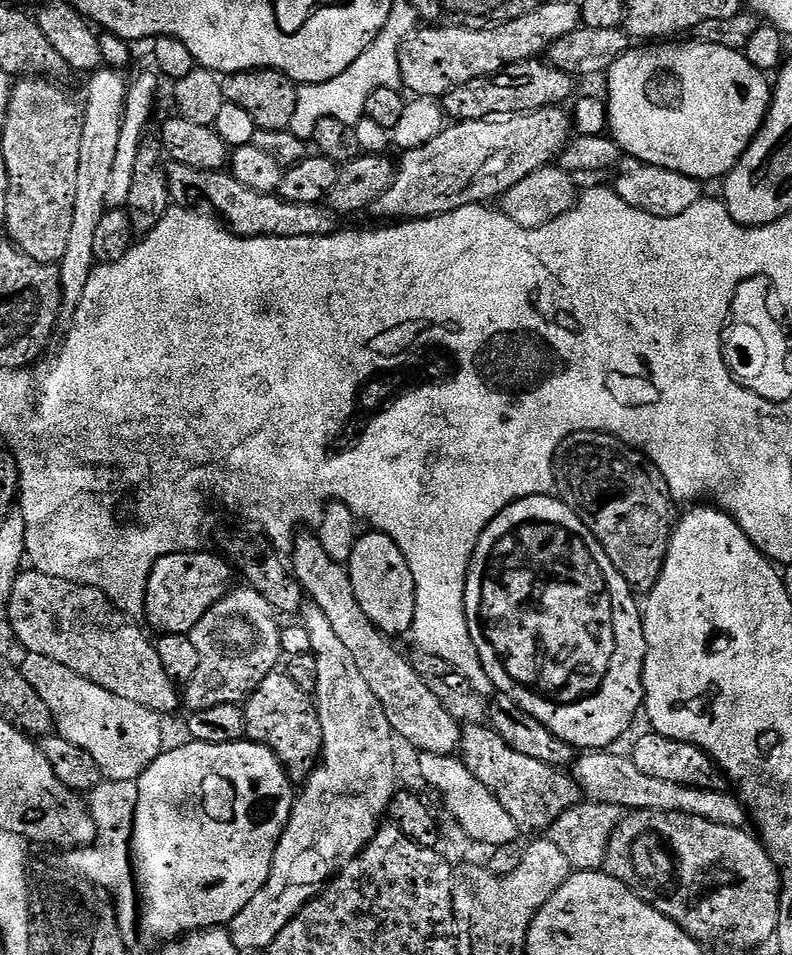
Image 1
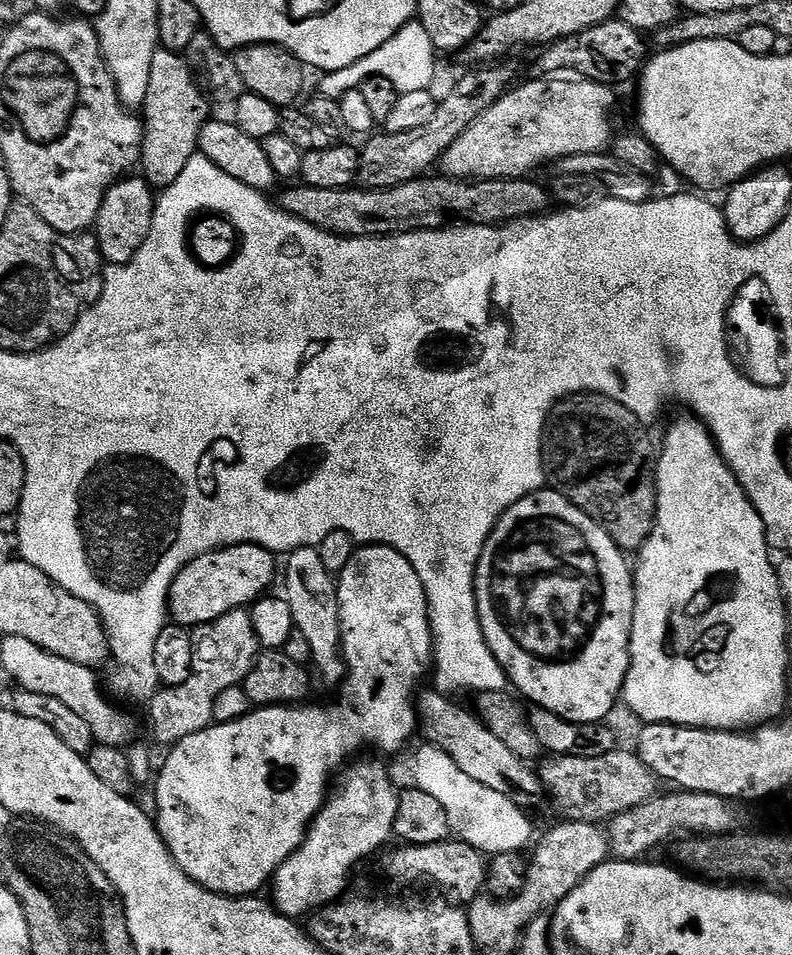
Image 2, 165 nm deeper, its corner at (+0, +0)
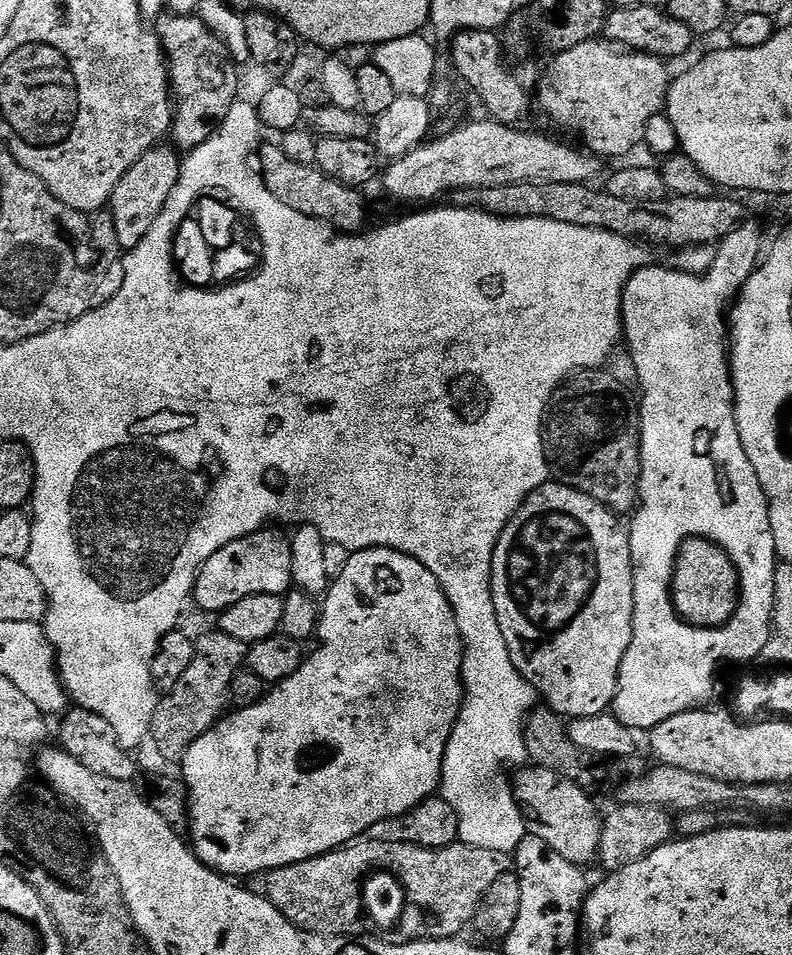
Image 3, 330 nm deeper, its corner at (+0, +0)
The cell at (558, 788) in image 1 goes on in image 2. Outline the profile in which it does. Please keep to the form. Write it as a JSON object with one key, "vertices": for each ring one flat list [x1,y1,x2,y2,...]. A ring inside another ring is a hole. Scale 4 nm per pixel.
{"vertices":[[632,750,602,754,602,758,558,756,546,760,539,765,538,775,561,821,603,825,618,814,626,814,626,810,634,810,634,806,642,806,642,802,652,799,658,792,656,775]]}

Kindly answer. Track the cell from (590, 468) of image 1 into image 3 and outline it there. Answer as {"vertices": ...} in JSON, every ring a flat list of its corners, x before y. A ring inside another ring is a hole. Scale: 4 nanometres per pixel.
{"vertices":[[586,368,582,372,573,372,550,398,548,408,544,412,544,433,542,434,544,443,544,457,548,463,548,470,553,481,570,486,590,498,594,498,602,506,606,506,617,514,631,513,638,504,638,489,640,487,640,413,634,407,634,400,624,393,624,388,608,373,608,370,597,370]]}

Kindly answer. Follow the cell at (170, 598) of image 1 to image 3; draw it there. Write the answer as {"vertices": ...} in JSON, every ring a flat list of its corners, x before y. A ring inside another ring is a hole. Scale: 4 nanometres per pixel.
{"vertices":[[276,526,260,528,246,538,238,538,230,542,230,546,222,546,201,566,196,575,196,585,192,588,194,604,204,612,221,614,244,598,251,595,276,595,283,597,293,587,292,559,290,558,291,539,283,536]]}

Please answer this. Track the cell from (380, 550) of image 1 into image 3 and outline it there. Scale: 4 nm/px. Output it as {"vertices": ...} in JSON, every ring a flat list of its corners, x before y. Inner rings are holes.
{"vertices":[[363,548,360,552,351,553,346,570,342,570,342,574,331,581,323,597,322,611,319,613,319,638,320,645,307,653,304,665,290,678,265,691,263,698,254,706,229,711,216,721,213,728,206,730,206,734,198,737,190,750,186,750,182,761,182,779,188,787,192,832,190,847,207,868,212,868,221,876,256,878,275,868,306,862,371,833,368,831,375,824,382,823,387,816,407,816,429,796,437,795,446,746,464,704,464,643,454,618,454,610,438,578,434,578,434,574,430,574,422,562,393,548]]}

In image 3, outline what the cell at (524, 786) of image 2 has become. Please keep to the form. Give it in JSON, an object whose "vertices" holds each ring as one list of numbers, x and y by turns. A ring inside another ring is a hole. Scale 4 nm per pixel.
{"vertices":[[524,766,519,769,516,780,511,781,512,793,524,816,527,831,533,836,542,838,550,850,562,854,566,862,588,866,597,859,600,851,602,834,602,812,596,809,593,797,585,788,574,786,570,778,554,774,539,766]]}

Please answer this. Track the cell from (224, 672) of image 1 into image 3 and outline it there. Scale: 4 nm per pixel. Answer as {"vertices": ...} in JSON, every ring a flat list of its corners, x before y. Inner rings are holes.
{"vertices":[[221,630,206,633,201,640,195,641,195,645,196,653,186,674,182,674,176,685,159,697,152,715,150,735,154,742,158,742,158,747,169,762,183,761,192,743,225,715,230,704,230,678,234,678,236,671,246,664,246,644]]}

